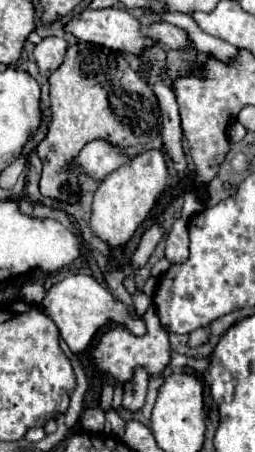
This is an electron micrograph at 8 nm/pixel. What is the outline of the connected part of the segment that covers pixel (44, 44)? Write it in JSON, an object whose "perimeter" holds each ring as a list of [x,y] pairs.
{"perimeter":[[[57,36],[43,38],[33,50],[39,72],[47,74],[47,72],[53,72],[55,68],[59,68],[65,52],[67,52],[67,42],[63,38],[57,38]]]}

